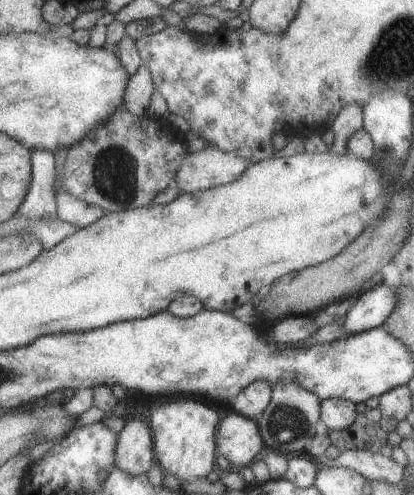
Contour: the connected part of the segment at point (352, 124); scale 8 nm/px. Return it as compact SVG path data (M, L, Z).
M353 103L343 106L331 124L333 141L328 150L335 155L346 155L346 141L357 130L363 128L362 109Z

